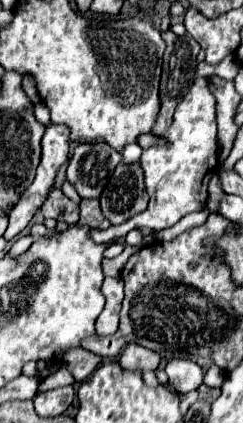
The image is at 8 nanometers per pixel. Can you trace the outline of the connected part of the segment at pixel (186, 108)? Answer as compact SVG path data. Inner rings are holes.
M204 78L194 80L190 92L178 104L174 112L174 122L164 136L168 136L170 144L166 148L154 146L144 150L140 160L140 166L144 170L146 192L150 196L148 208L120 226L110 226L106 230L92 228L90 238L94 242L102 244L118 236L124 238L126 232L132 228L164 230L176 224L180 218L184 218L184 214L206 208L208 182L218 168L218 140L216 140L216 102Z

